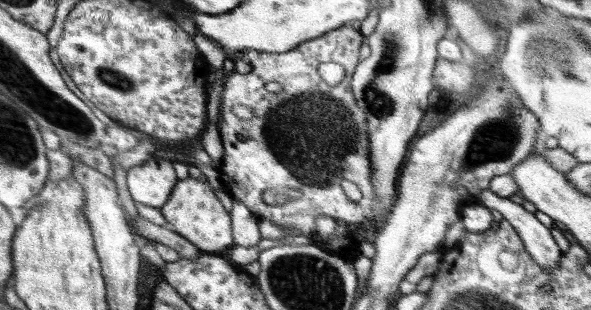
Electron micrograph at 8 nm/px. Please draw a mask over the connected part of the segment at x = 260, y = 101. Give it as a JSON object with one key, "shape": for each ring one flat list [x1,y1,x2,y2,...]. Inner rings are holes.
{"shape":[[352,23,330,30,317,38,302,42,293,50,281,54,259,52,258,50,243,50,249,58,251,71,247,74,234,72,223,86,221,94,221,110,219,114,218,132,224,148,224,156,217,167,220,173,224,191,233,200,242,202,259,219,270,220,282,228,296,228,299,235,312,237,317,234,315,219,322,214,337,221,343,220,355,224,369,218,375,212,378,201,376,190,372,185,373,168,369,170,369,138,367,138,367,120,365,114,357,108,353,94,351,94,350,80,354,73,359,57,359,47,366,37,359,30,353,28],[322,62,336,62,345,67,345,78,339,84,328,88,318,73,318,66],[268,82,278,82,283,92,275,97,269,95,265,89],[242,105,253,111,251,120,240,120,233,114,232,108],[343,180,357,184,362,198,355,202,345,195,341,188],[269,189,297,190,301,196,291,199,283,205,269,205,263,201,262,194]]}

